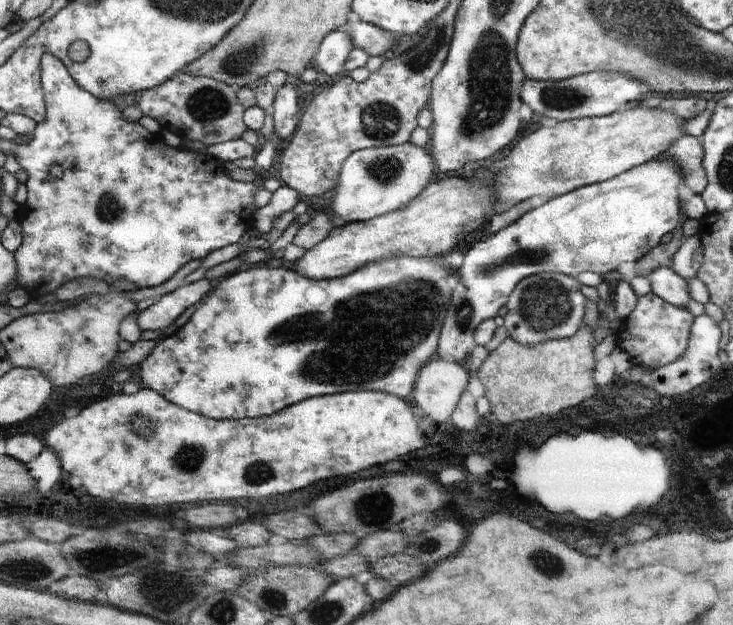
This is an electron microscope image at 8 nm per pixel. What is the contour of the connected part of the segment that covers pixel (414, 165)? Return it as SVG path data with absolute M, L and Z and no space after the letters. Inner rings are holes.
M412 143L389 147L372 147L354 151L341 168L340 180L331 194L332 207L328 212L340 223L355 223L377 218L400 207L428 186L435 162L428 148Z

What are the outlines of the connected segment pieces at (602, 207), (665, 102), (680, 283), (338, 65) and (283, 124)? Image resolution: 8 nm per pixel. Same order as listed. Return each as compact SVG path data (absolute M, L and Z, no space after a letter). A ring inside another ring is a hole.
M664 155L658 159L652 159L648 163L632 167L629 171L623 172L621 175L615 176L613 179L580 187L576 190L567 192L565 195L554 197L553 199L546 201L544 204L529 210L520 218L516 218L516 220L512 221L508 226L506 226L506 228L490 235L486 240L481 240L468 246L463 263L457 270L459 279L456 279L453 298L449 304L448 314L445 316L445 326L442 327L441 343L437 346L438 350L435 357L445 359L447 356L453 356L456 362L460 362L460 360L464 360L464 358L468 357L476 345L475 332L478 326L480 326L484 320L494 319L498 316L498 310L502 308L502 305L508 303L508 296L512 294L517 284L520 283L522 279L526 279L530 275L537 275L538 273L542 274L544 271L547 273L564 273L565 275L573 276L574 278L580 275L582 271L592 271L601 275L606 272L610 272L611 270L616 270L618 265L622 264L622 262L636 262L638 259L644 258L646 254L652 251L653 248L661 242L661 238L665 234L675 234L679 232L684 224L685 217L682 210L681 200L678 197L678 186L682 184L682 180L685 182L685 172L679 167L677 160Z
M652 96L651 98L646 98L643 101L637 101L635 104L630 105L629 107L633 107L634 105L640 105L641 107L652 107L655 109L660 109L661 111L668 111L672 114L675 114L677 117L683 118L685 121L690 120L690 118L694 118L698 116L705 108L706 108L707 100L704 98L694 96L686 96L686 98L662 98L662 96Z
M667 266L658 267L652 274L647 276L651 282L651 292L656 296L661 297L662 300L669 301L674 306L687 308L687 302L692 299L688 292L688 282L681 276L678 276L674 270Z
M338 30L333 31L324 38L320 50L314 55L313 64L318 71L325 72L328 76L338 74L343 70L348 53L354 48L350 33Z
M294 81L286 82L280 87L273 101L274 130L279 138L290 138L298 128L298 94Z

